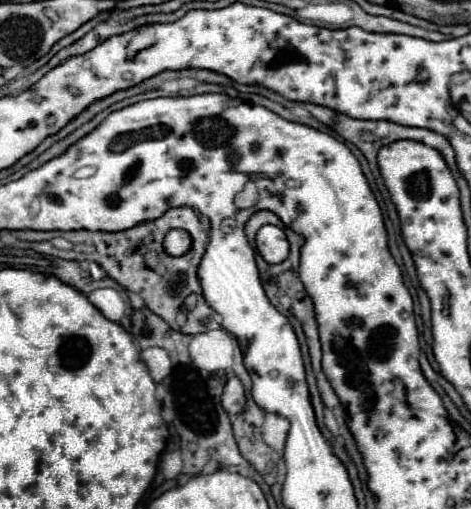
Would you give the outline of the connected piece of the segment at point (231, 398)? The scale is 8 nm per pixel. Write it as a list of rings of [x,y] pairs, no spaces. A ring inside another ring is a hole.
[[[230,377],[226,387],[224,387],[224,395],[222,395],[222,407],[230,417],[240,415],[246,409],[246,397],[244,397],[244,387],[238,381],[238,377]]]

